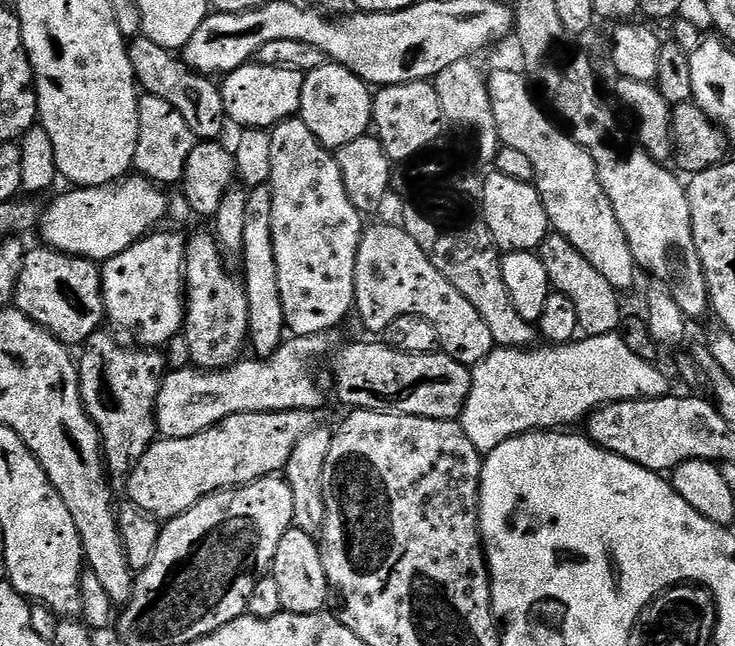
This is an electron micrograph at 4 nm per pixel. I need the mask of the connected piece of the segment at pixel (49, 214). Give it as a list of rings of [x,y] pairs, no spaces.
[[[129,174],[101,188],[77,188],[60,196],[38,220],[38,233],[45,245],[67,256],[81,256],[103,262],[122,254],[134,242],[144,239],[168,215],[168,196],[163,187],[139,174]]]

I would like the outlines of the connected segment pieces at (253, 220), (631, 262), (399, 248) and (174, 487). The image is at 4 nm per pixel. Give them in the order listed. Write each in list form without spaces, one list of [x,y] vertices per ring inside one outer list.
[[[263,184],[249,191],[246,198],[244,233],[242,234],[242,283],[248,307],[248,339],[250,348],[260,358],[272,356],[280,349],[286,339],[286,325],[282,310],[282,296],[278,294],[278,270],[274,262],[274,234],[272,233],[272,215],[274,198],[272,189]]]
[[[496,68],[493,72],[487,73],[486,79],[500,143],[505,148],[513,148],[526,154],[526,159],[533,164],[536,175],[534,187],[542,197],[542,206],[548,215],[551,231],[562,234],[566,242],[571,242],[582,253],[582,258],[586,258],[586,262],[590,262],[590,266],[594,266],[594,270],[598,270],[598,274],[602,274],[602,278],[610,282],[610,286],[618,290],[630,287],[636,280],[638,265],[630,250],[630,242],[626,242],[626,234],[622,234],[622,226],[618,226],[618,218],[614,218],[614,206],[610,206],[610,198],[606,198],[602,182],[598,182],[598,170],[594,166],[594,158],[590,158],[590,154],[581,144],[577,144],[563,127],[555,128],[548,121],[549,113],[547,111],[544,113],[536,105],[527,82],[518,73],[511,72],[508,68]]]
[[[376,224],[373,228],[372,225],[365,227],[354,266],[354,294],[354,316],[368,332],[383,334],[394,318],[421,316],[434,326],[444,353],[469,366],[485,360],[497,347],[494,338],[490,338],[486,322],[482,322],[482,314],[450,286],[430,258],[426,258],[422,246],[418,246],[402,226]]]
[[[290,410],[289,412],[251,412],[250,414],[234,414],[190,438],[174,438],[165,440],[157,438],[138,458],[138,462],[126,477],[128,496],[136,504],[119,505],[116,508],[116,521],[120,537],[126,550],[126,562],[134,574],[139,574],[150,566],[150,558],[154,558],[154,546],[158,546],[161,522],[173,520],[186,510],[193,508],[199,500],[225,488],[241,488],[243,484],[252,484],[264,476],[275,476],[283,473],[290,454],[294,454],[294,446],[298,446],[298,438],[304,438],[314,427],[317,427],[317,413],[306,410]]]

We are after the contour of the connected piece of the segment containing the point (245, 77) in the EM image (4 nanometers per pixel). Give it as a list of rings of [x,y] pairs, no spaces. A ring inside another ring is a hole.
[[[255,62],[242,65],[238,70],[227,73],[220,84],[220,93],[224,103],[224,114],[229,121],[240,124],[241,129],[245,128],[267,128],[269,130],[281,124],[284,120],[293,119],[299,113],[302,102],[302,82],[305,73],[298,70],[290,70],[282,66],[262,66]]]

